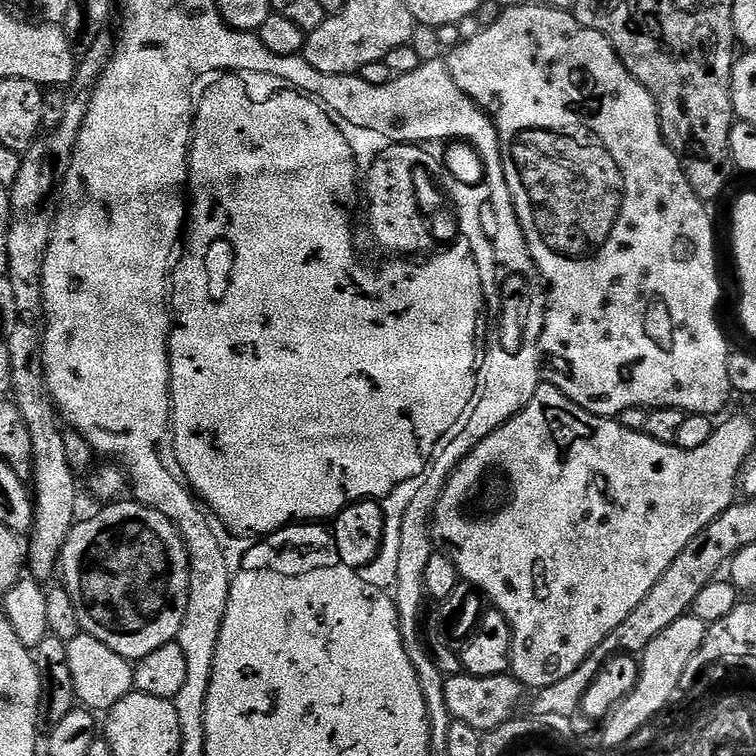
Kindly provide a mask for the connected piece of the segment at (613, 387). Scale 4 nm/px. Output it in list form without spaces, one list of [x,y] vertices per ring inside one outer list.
[[[516,4],[506,9],[489,28],[474,33],[469,40],[468,37],[461,39],[446,57],[454,86],[494,118],[506,186],[512,195],[524,240],[546,289],[544,325],[540,335],[543,363],[564,376],[555,381],[556,388],[582,406],[582,410],[595,416],[619,418],[622,410],[631,408],[677,408],[694,416],[719,417],[719,412],[727,406],[728,399],[733,399],[734,393],[728,373],[730,347],[716,321],[716,307],[720,304],[720,272],[716,269],[716,232],[712,229],[709,205],[694,194],[680,159],[664,141],[654,98],[646,86],[626,70],[611,42],[579,24],[571,11],[544,4]]]

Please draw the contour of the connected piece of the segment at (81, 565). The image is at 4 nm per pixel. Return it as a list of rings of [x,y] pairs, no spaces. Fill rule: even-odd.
[[[124,498],[119,502],[109,503],[101,508],[104,509],[101,512],[94,513],[89,520],[81,519],[72,525],[70,534],[64,543],[64,549],[60,552],[59,567],[62,569],[62,576],[64,572],[62,584],[63,587],[68,589],[70,598],[74,598],[74,610],[78,610],[78,622],[81,629],[89,632],[94,638],[98,638],[98,642],[106,642],[106,646],[110,646],[110,650],[114,650],[114,654],[122,654],[122,658],[135,662],[146,658],[146,654],[154,654],[154,650],[158,650],[158,646],[166,646],[179,637],[190,602],[192,561],[188,558],[188,548],[184,545],[183,538],[180,537],[180,531],[177,530],[170,518],[166,518],[166,514],[162,514],[153,508],[147,508],[145,504],[141,504],[132,498]]]

